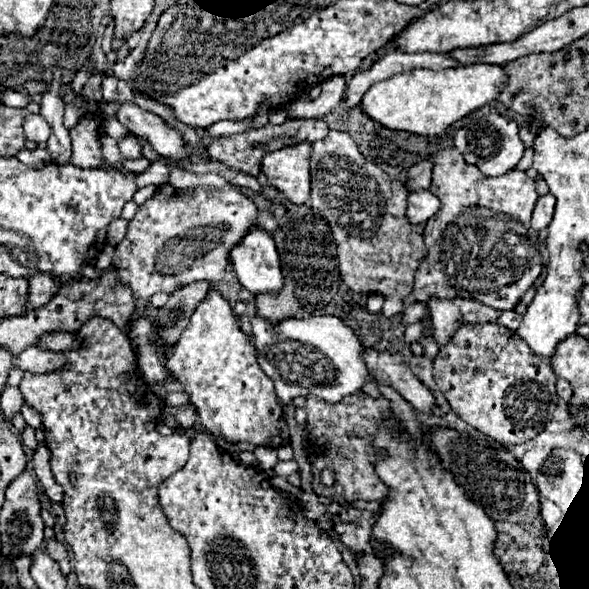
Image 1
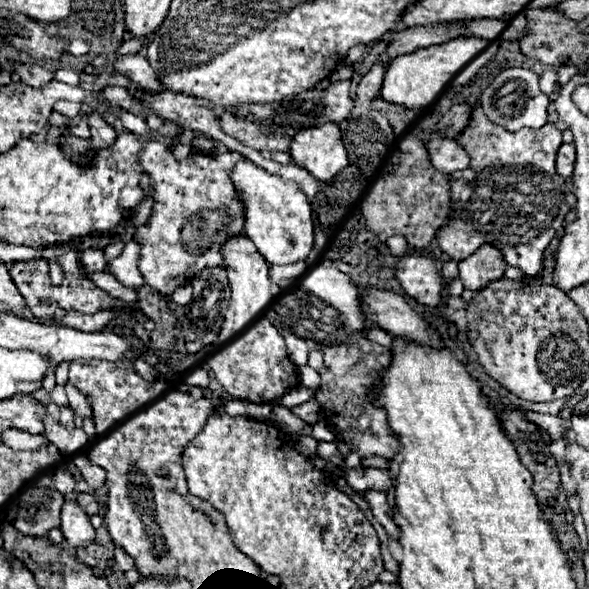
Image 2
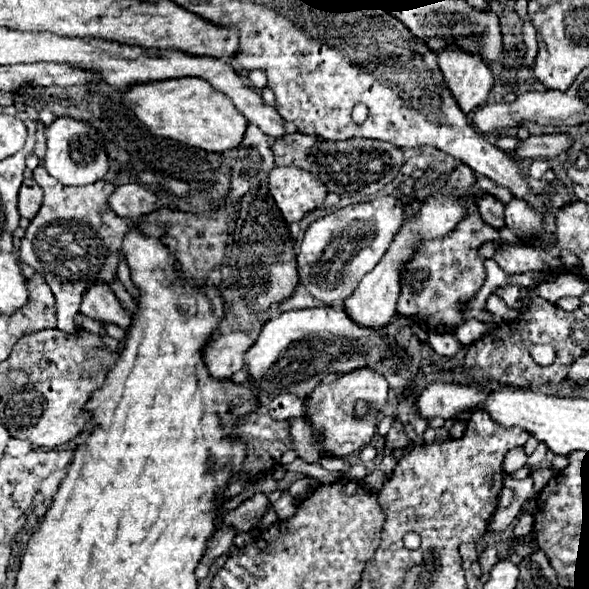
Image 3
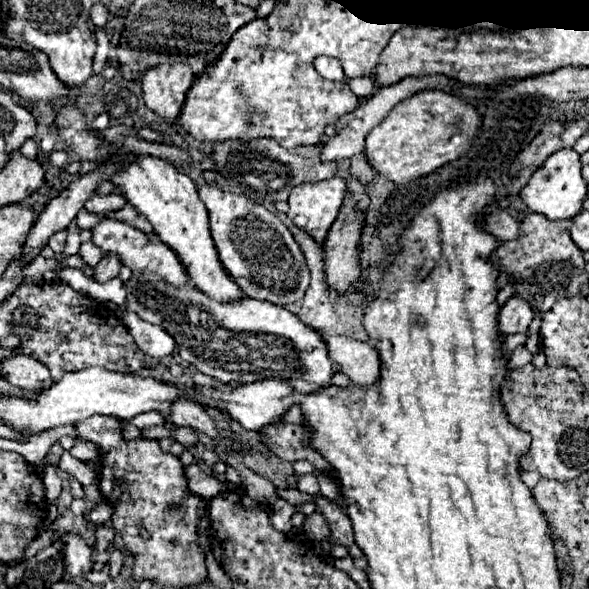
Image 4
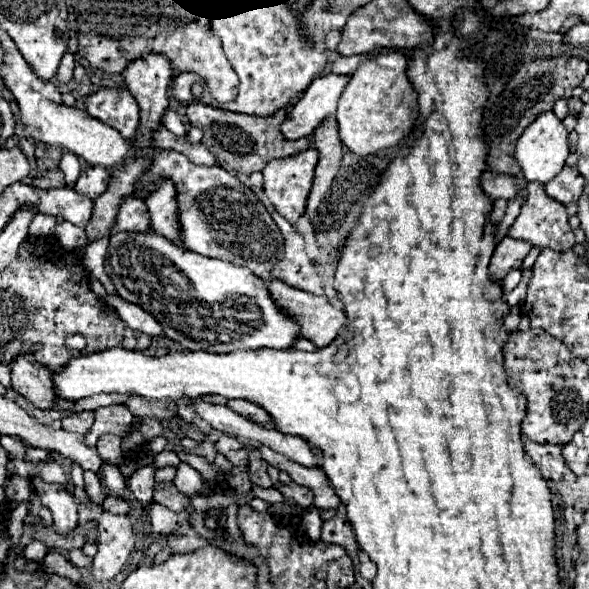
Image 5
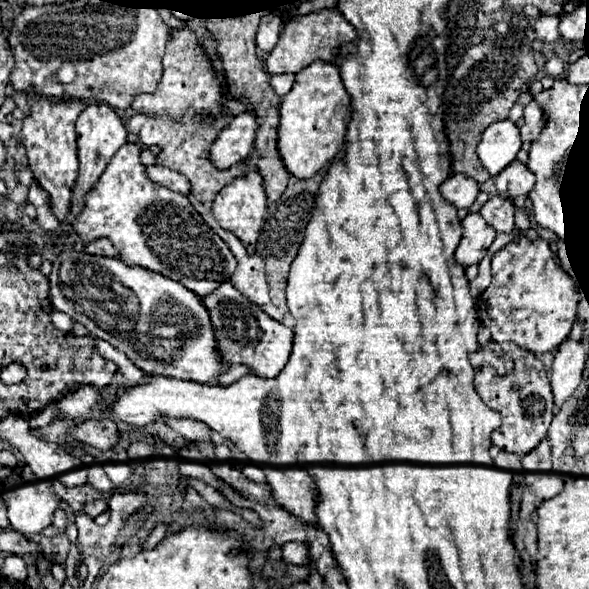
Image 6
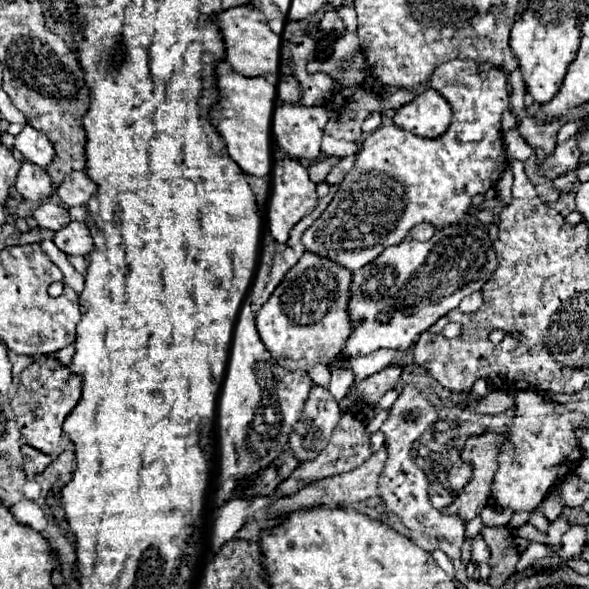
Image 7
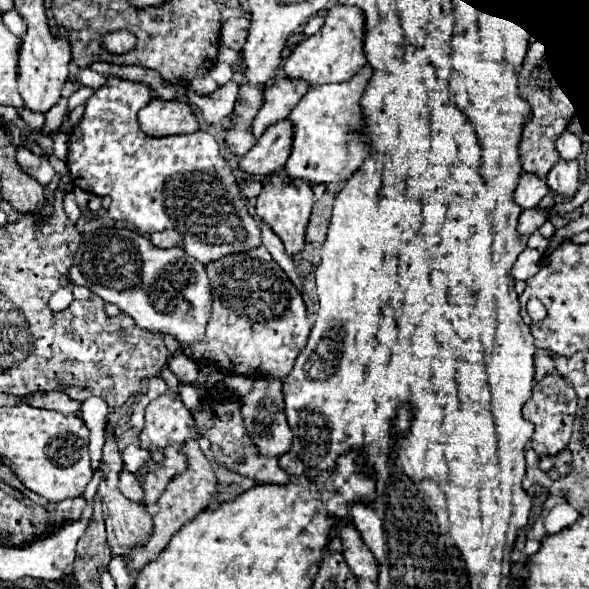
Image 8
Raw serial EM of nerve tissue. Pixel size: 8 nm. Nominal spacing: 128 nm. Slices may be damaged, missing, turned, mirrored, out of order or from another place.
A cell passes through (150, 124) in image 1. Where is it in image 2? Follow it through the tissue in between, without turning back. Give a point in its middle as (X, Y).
(137, 69)

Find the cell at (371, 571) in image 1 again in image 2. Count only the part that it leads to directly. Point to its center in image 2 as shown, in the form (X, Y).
(378, 499)

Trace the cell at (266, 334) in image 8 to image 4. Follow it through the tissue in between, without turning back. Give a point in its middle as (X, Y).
(356, 359)

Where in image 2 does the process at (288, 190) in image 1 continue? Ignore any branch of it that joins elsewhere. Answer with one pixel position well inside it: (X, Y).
(320, 150)

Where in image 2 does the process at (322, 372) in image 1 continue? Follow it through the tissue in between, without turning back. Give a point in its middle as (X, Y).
(312, 306)

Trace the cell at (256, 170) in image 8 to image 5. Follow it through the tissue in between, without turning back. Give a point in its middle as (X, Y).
(321, 101)

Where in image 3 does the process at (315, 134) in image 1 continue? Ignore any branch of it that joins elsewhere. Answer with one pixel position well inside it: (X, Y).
(358, 167)

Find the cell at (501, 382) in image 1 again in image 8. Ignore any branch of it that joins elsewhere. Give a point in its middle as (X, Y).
(553, 410)

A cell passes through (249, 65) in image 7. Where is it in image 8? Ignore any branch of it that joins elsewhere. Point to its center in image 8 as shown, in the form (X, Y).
(332, 56)

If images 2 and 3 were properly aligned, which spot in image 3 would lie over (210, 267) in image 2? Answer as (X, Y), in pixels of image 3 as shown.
(395, 308)

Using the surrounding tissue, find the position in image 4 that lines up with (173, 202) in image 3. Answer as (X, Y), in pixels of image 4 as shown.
(443, 220)

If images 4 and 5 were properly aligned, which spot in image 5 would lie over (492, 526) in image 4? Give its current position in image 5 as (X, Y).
(485, 484)

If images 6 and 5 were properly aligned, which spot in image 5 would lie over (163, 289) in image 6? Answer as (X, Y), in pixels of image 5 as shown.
(206, 268)

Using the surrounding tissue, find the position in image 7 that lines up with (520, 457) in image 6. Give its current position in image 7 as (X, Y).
(45, 453)

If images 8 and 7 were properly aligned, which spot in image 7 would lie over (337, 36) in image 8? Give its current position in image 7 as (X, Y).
(261, 37)

